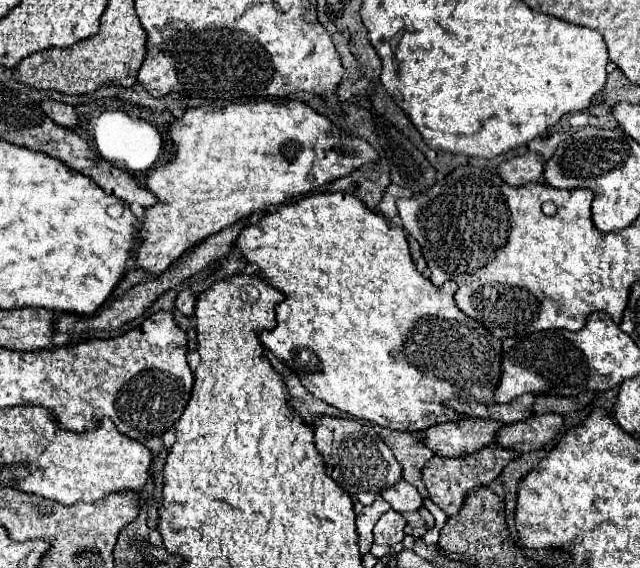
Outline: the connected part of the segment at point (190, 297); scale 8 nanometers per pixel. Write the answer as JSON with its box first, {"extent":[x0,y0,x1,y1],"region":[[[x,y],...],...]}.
{"extent":[176,287,196,311],"region":[[[186,287],[184,291],[180,291],[180,293],[178,293],[176,307],[178,307],[180,311],[192,311],[194,303],[196,303],[196,297],[194,297],[194,293],[190,291],[190,287]]]}

